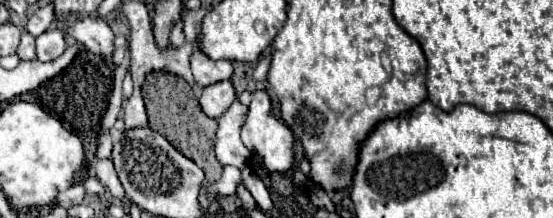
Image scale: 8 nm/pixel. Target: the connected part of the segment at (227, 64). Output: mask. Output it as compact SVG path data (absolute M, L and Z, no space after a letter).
M194 46L192 54L192 74L200 88L206 88L210 84L230 80L232 76L232 62L230 60L210 60L200 52L200 48Z

